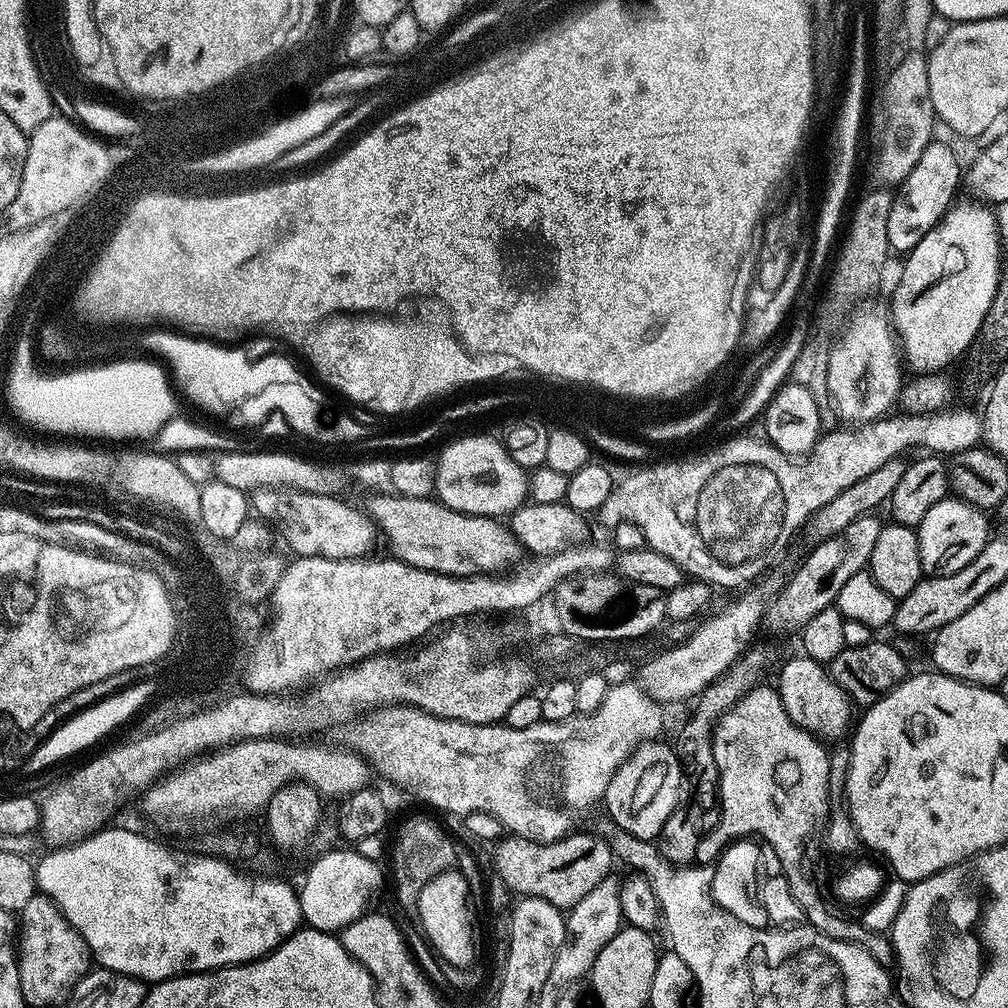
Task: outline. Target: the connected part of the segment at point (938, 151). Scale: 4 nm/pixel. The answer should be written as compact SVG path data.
M933 142L922 150L918 166L895 189L887 223L887 237L893 253L907 254L912 251L932 228L943 220L948 209L953 207L956 191L962 188L962 164L956 152L948 144Z

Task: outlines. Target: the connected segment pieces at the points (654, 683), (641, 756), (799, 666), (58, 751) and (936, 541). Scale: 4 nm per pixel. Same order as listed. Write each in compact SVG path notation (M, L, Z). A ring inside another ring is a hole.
M756 596L738 599L725 612L694 628L688 639L665 647L661 656L653 655L645 659L641 663L645 664L640 668L639 688L661 706L699 697L739 656L748 651L753 643L752 635L756 628L758 632L761 627L765 607L765 601L760 601Z
M643 742L637 745L629 754L627 762L614 774L614 778L610 778L610 786L604 791L602 801L603 807L608 807L613 820L611 823L615 827L634 834L634 838L650 841L655 841L659 837L660 831L666 826L666 818L670 818L682 795L682 769L675 747L671 743L656 743L660 742Z
M803 654L797 656L797 660L790 661L780 672L778 691L782 698L782 706L786 706L786 714L790 714L796 725L811 732L821 741L840 740L844 735L847 737L854 724L853 701L832 679L825 665L816 660L809 660Z
M157 679L140 680L106 699L99 700L92 707L70 717L64 724L45 737L40 746L31 754L26 768L30 772L40 772L92 745L98 740L106 737L124 722L129 723L150 701L148 701L158 690Z
M945 498L930 506L930 510L926 510L926 518L922 518L916 528L924 576L945 576L962 570L962 566L970 566L970 562L974 562L974 558L978 558L988 545L987 518L983 511L962 499Z

